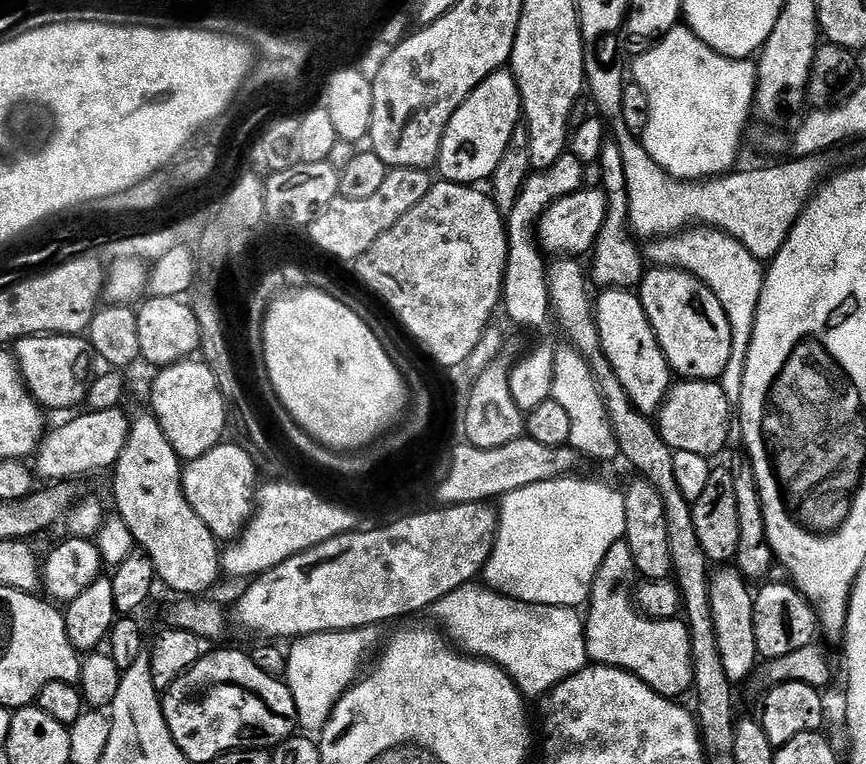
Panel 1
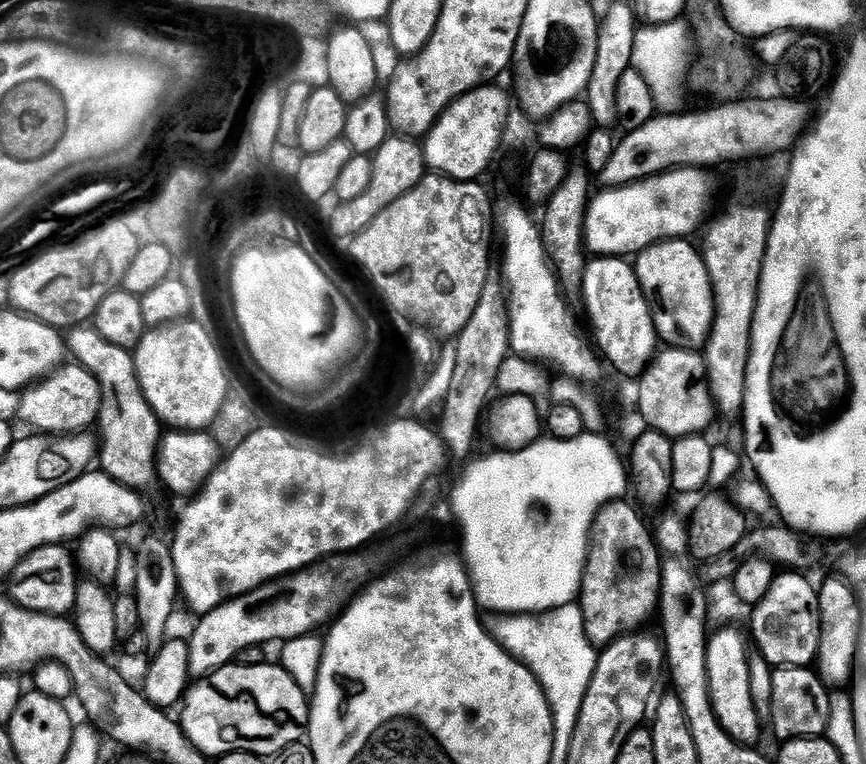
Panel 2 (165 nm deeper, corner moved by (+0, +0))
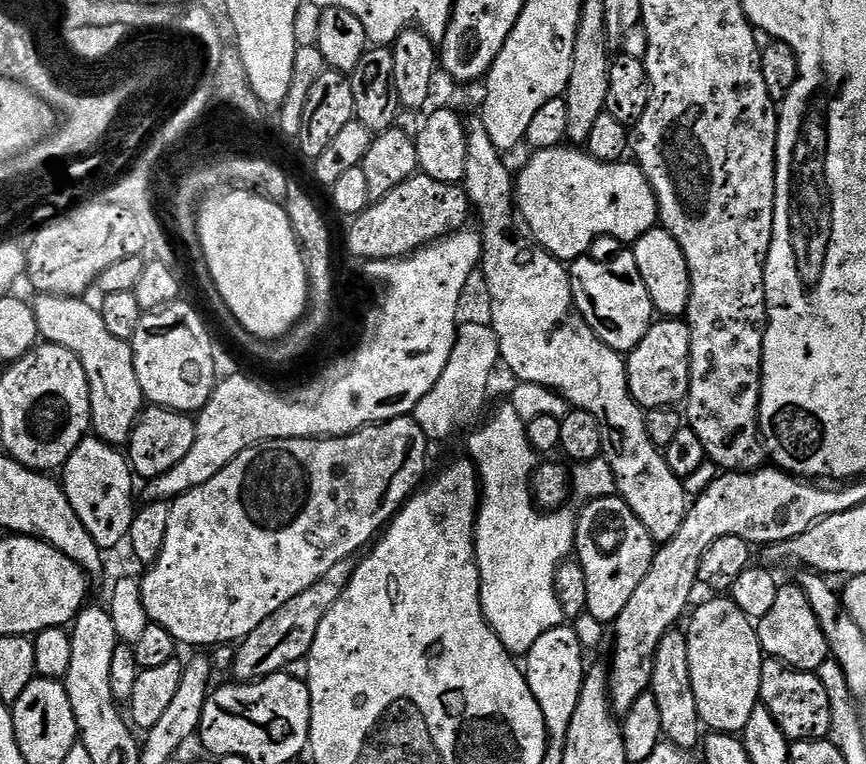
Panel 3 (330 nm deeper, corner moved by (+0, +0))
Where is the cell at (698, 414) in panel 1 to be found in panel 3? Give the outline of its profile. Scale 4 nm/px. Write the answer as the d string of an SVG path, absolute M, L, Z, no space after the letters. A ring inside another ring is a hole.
M680 318L657 319L646 332L646 338L633 352L627 353L630 394L641 408L676 408L688 399L692 374L690 330Z

